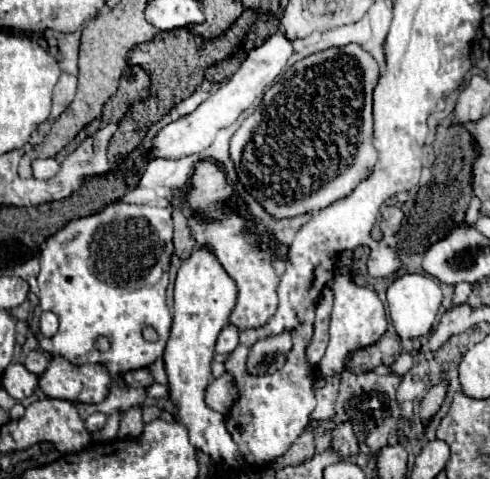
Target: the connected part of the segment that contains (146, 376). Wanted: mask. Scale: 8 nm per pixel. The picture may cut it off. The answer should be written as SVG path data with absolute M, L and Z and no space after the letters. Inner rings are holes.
M147 368L131 370L131 372L127 372L123 378L125 378L125 382L127 382L129 386L133 386L133 388L147 388L147 386L153 384L153 378L151 378L151 374L149 374Z

